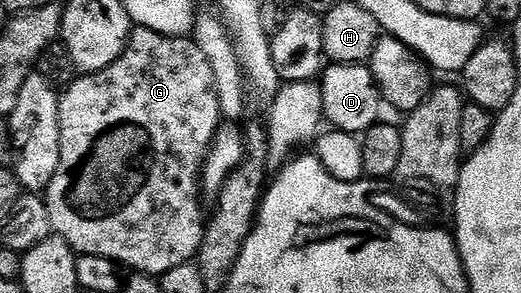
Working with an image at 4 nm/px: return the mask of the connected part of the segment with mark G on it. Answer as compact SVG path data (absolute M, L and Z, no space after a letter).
M136 26L131 32L131 38L127 40L126 49L121 53L121 57L117 57L117 61L113 61L113 65L92 75L80 74L59 95L61 153L57 173L53 173L53 181L45 192L52 232L58 238L64 239L71 246L71 250L79 255L109 257L114 263L122 263L124 268L132 272L152 277L161 277L169 273L169 269L177 269L177 265L192 262L202 248L205 228L205 213L203 215L203 207L199 204L199 195L201 196L199 182L207 154L211 152L211 144L215 142L215 134L218 133L220 126L219 94L213 65L209 65L209 57L205 57L205 53L194 38L162 35L148 27Z

